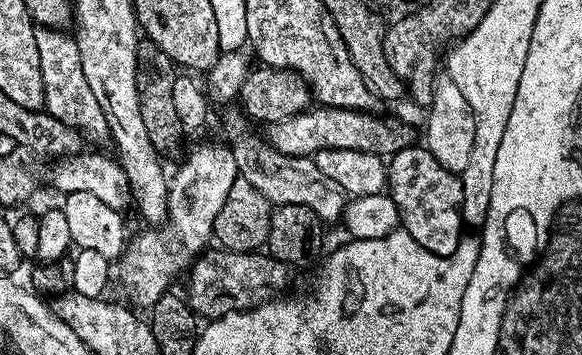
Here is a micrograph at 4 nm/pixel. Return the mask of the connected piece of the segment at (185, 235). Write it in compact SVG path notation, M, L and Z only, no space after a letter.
M219 143L197 146L170 180L168 222L178 236L181 249L175 249L171 243L160 243L155 232L145 231L126 244L124 254L117 261L121 287L130 300L127 301L135 303L136 308L151 309L155 301L170 290L169 285L176 275L190 266L190 257L199 255L208 246L206 243L212 238L215 217L223 209L227 194L239 177L231 148Z

